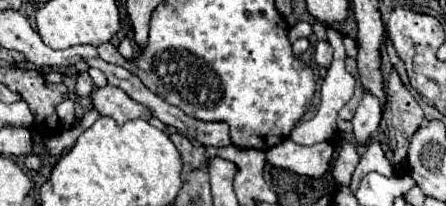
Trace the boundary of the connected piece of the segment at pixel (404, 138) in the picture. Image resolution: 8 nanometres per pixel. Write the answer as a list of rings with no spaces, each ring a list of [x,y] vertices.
[[[391,71],[385,85],[387,85],[387,101],[393,117],[393,129],[397,135],[397,147],[391,165],[395,173],[403,173],[407,169],[407,149],[411,143],[411,135],[415,135],[415,129],[423,125],[423,109],[415,101],[415,97],[403,87],[397,71]]]

